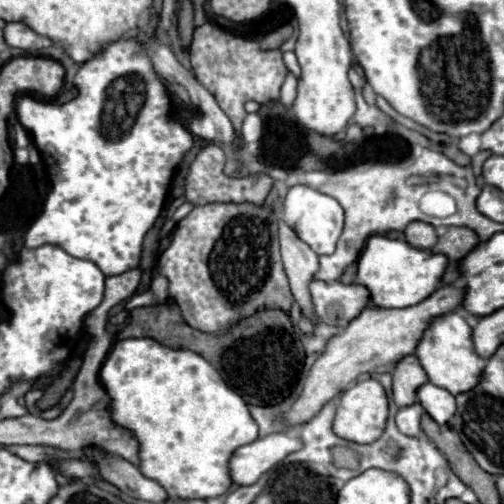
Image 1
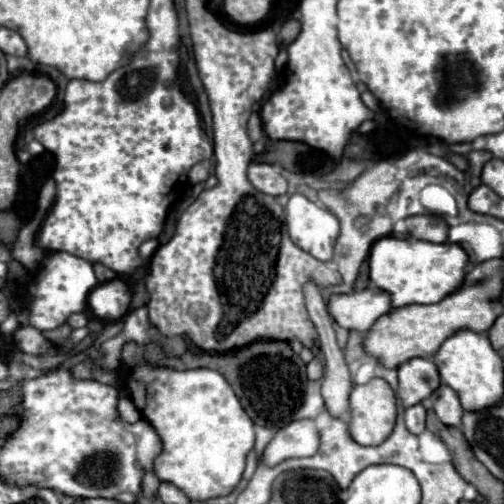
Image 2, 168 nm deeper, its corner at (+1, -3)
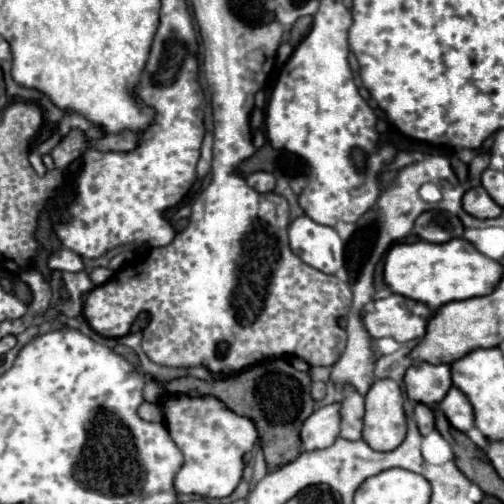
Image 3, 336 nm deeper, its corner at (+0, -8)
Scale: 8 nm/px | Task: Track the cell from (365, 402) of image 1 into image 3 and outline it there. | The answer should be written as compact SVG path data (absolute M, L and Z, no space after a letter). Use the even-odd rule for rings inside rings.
M376 380L366 394L362 438L372 450L394 450L406 436L402 392L394 380Z

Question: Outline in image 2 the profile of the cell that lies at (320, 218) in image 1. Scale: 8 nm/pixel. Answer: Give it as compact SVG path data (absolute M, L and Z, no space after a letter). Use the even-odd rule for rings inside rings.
M299 193L291 195L285 213L293 243L319 261L331 261L333 245L339 235L337 217L329 209L309 201Z

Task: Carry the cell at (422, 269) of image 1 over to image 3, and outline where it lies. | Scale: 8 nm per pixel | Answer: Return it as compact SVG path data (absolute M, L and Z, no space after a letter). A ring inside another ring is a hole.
M454 238L446 244L414 242L414 244L396 244L384 256L384 282L394 292L408 300L426 304L430 310L454 300L468 300L474 296L484 296L492 292L502 276L502 266L496 260L480 254L470 242Z

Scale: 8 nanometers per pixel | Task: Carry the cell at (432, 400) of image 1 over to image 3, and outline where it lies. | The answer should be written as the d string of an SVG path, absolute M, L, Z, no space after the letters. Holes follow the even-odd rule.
M450 388L446 398L440 402L440 410L444 412L444 416L448 418L448 422L460 430L460 432L468 432L474 426L474 412L472 412L472 404L466 400L466 396L458 390L458 388Z

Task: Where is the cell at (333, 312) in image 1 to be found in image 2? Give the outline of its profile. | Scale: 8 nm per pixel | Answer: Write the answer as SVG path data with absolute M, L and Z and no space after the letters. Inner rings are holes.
M371 285L349 295L331 295L327 309L341 327L367 333L381 315L387 315L393 309L393 305L385 291Z

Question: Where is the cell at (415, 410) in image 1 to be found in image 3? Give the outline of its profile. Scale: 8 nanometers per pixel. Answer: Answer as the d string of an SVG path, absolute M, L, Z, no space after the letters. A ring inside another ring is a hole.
M418 404L414 408L414 422L416 422L422 436L430 434L434 430L434 414L432 414L432 410L426 404Z

